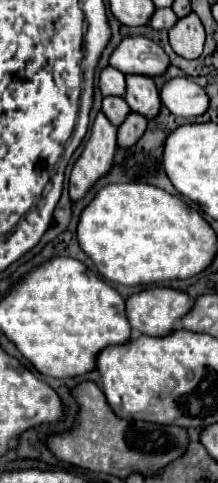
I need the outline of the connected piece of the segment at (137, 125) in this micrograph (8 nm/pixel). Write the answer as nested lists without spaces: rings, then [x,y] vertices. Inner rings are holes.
[[[130,112],[128,118],[118,126],[118,142],[122,148],[132,146],[132,142],[136,142],[146,130],[146,118],[142,114]]]

